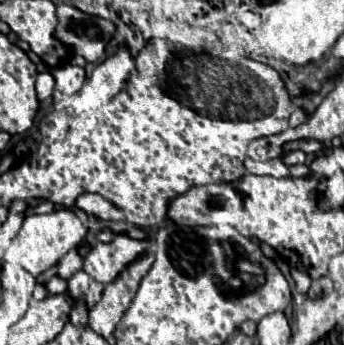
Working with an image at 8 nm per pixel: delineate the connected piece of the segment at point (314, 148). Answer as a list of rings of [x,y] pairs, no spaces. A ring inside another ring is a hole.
[[[289,142],[289,146],[285,146],[285,154],[291,150],[297,150],[297,148],[303,150],[305,154],[317,156],[323,150],[323,144],[319,144],[319,142]]]

